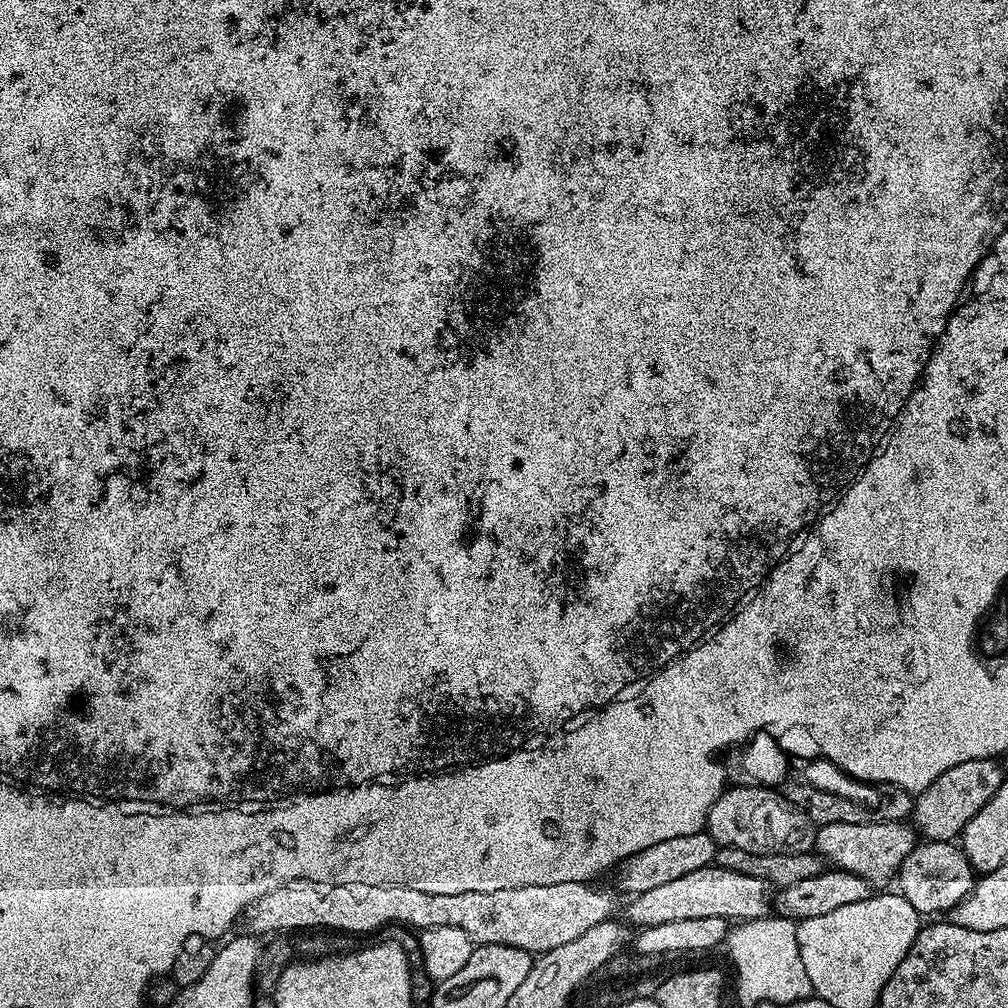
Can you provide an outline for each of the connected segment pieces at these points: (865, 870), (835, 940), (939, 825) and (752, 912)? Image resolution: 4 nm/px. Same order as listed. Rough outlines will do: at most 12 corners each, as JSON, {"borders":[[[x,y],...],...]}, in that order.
{"borders":[[[851,818],[816,828],[832,868],[887,889],[916,849],[908,822]],[[899,892],[802,921],[820,948],[891,976],[922,914]],[[999,759],[958,762],[914,800],[925,841],[955,841],[1006,779]],[[715,866],[637,892],[636,930],[685,918],[763,920],[769,885]]]}

